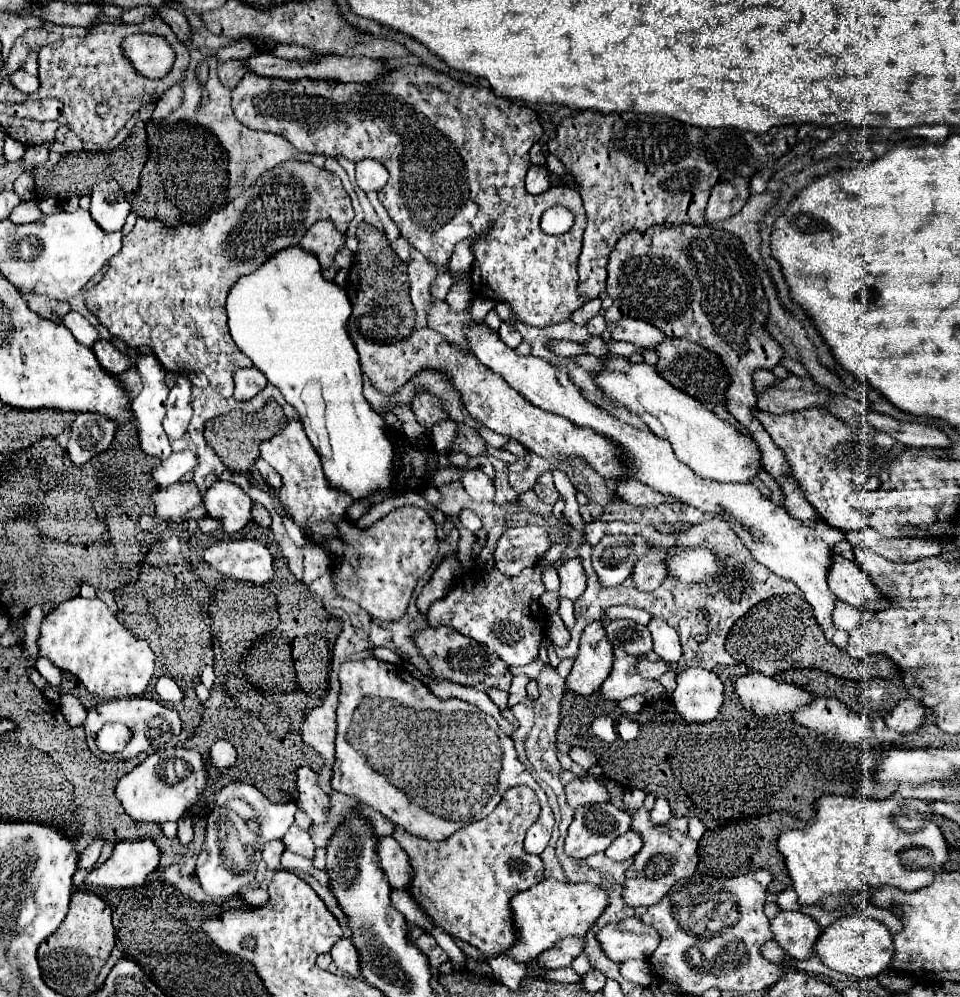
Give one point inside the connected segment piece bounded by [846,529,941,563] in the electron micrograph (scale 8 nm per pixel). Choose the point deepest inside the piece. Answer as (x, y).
(897, 550)

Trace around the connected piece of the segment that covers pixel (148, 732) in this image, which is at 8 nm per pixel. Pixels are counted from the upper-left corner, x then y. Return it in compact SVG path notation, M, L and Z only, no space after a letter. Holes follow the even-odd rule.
M130 697L130 699L112 699L112 701L98 703L96 713L88 711L88 717L84 721L84 731L86 731L86 741L88 741L90 751L96 757L104 759L104 761L110 761L110 759L132 759L132 757L138 757L140 753L150 755L150 753L156 753L156 751L164 751L164 749L176 747L178 735L182 731L182 723L180 723L180 717L178 717L178 713L174 709L164 707L162 703L158 703L154 699ZM106 723L124 723L132 731L132 739L128 741L128 745L120 753L112 753L110 755L110 753L100 751L98 745L96 745L96 735Z

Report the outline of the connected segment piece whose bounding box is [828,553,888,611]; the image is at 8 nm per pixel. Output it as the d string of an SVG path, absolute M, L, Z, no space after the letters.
M832 553L832 565L828 569L828 585L832 593L840 601L846 601L854 607L868 607L868 609L884 609L888 601L880 597L878 589L870 583L864 571L854 561L848 561L840 557L838 553Z

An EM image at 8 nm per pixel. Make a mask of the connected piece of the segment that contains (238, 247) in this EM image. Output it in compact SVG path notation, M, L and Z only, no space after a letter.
M286 161L286 163L280 163L280 165L276 165L274 169L268 169L264 175L260 175L248 189L244 189L244 193L242 193L240 197L232 199L226 207L212 211L212 215L210 215L204 223L194 223L194 225L192 225L192 223L176 223L176 225L168 225L168 223L160 221L160 219L138 219L136 225L134 225L134 229L132 229L128 235L124 235L124 241L122 241L124 247L122 247L122 251L120 251L116 257L112 257L112 261L108 263L108 273L104 275L104 279L102 279L96 287L92 287L92 289L88 289L88 291L84 293L84 303L86 303L88 311L90 311L92 315L98 317L100 325L104 325L104 327L110 331L112 339L120 339L120 341L124 341L128 347L148 345L148 347L154 351L156 359L164 365L166 371L172 371L172 373L178 373L178 375L188 375L188 373L192 373L192 371L202 371L202 373L206 373L206 377L210 379L210 385L212 385L222 397L228 399L232 397L234 392L234 371L240 369L240 367L252 367L252 361L236 347L236 343L232 341L232 337L230 337L230 333L228 333L228 315L226 315L226 297L228 297L228 289L230 289L242 275L254 273L260 265L264 265L264 261L266 261L268 257L272 257L272 253L280 253L280 249L290 249L292 245L298 245L298 239L302 237L300 231L304 233L304 231L310 229L310 225L314 225L316 221L325 219L330 219L330 221L334 223L334 227L336 227L340 233L346 233L350 221L354 219L354 211L352 211L352 205L350 205L350 197L348 197L348 193L344 191L344 187L342 187L342 183L340 183L340 177L336 177L334 173L328 173L326 169L320 169L320 167L312 165L312 163L304 163L304 161Z

